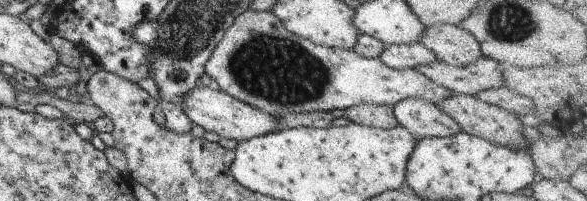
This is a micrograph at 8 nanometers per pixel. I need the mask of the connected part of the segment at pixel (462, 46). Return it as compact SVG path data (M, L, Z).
M439 23L425 28L418 43L429 49L439 62L451 66L466 67L483 57L475 37L454 24Z

